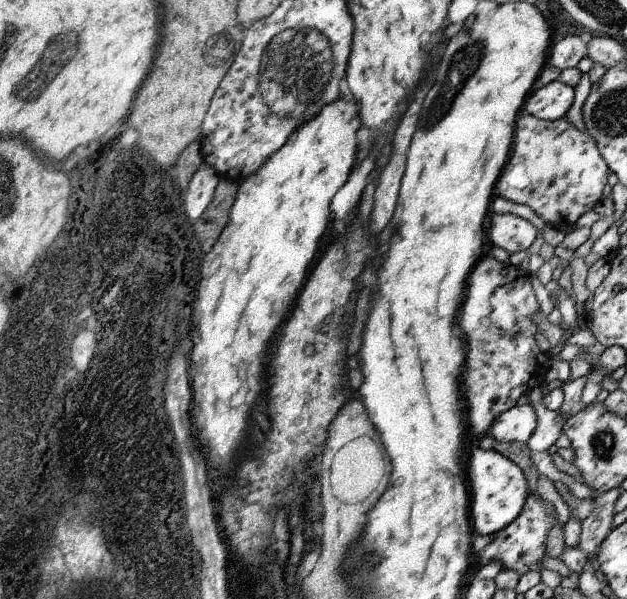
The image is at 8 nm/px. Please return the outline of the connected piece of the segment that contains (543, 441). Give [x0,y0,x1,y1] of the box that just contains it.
[528,384,564,452]

